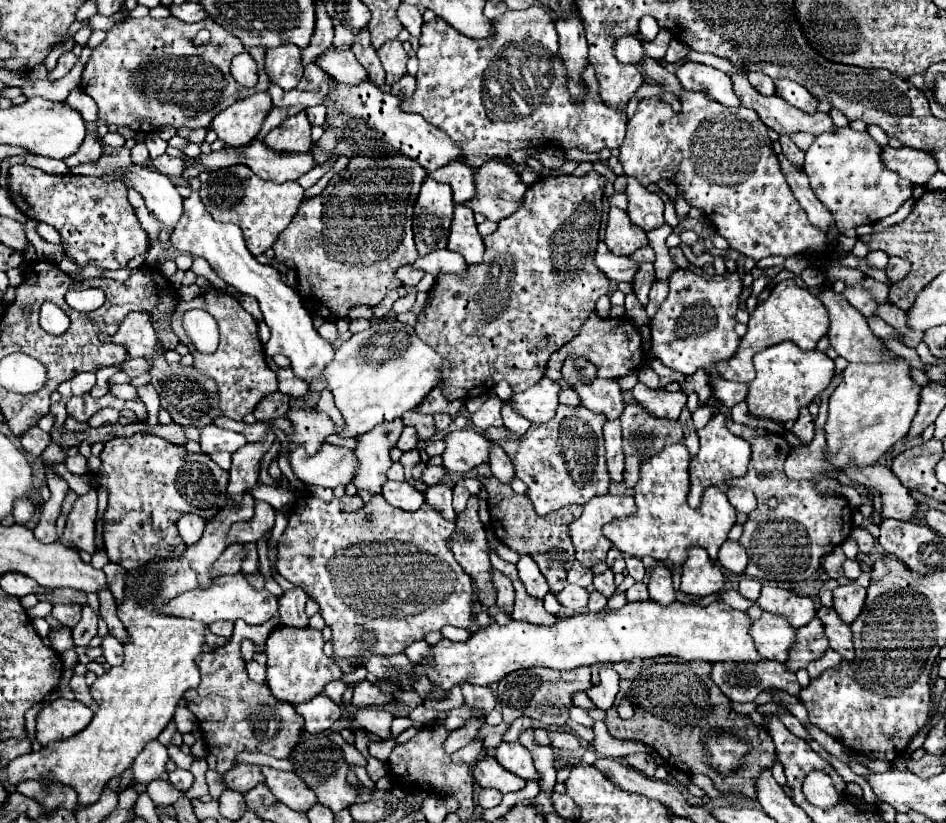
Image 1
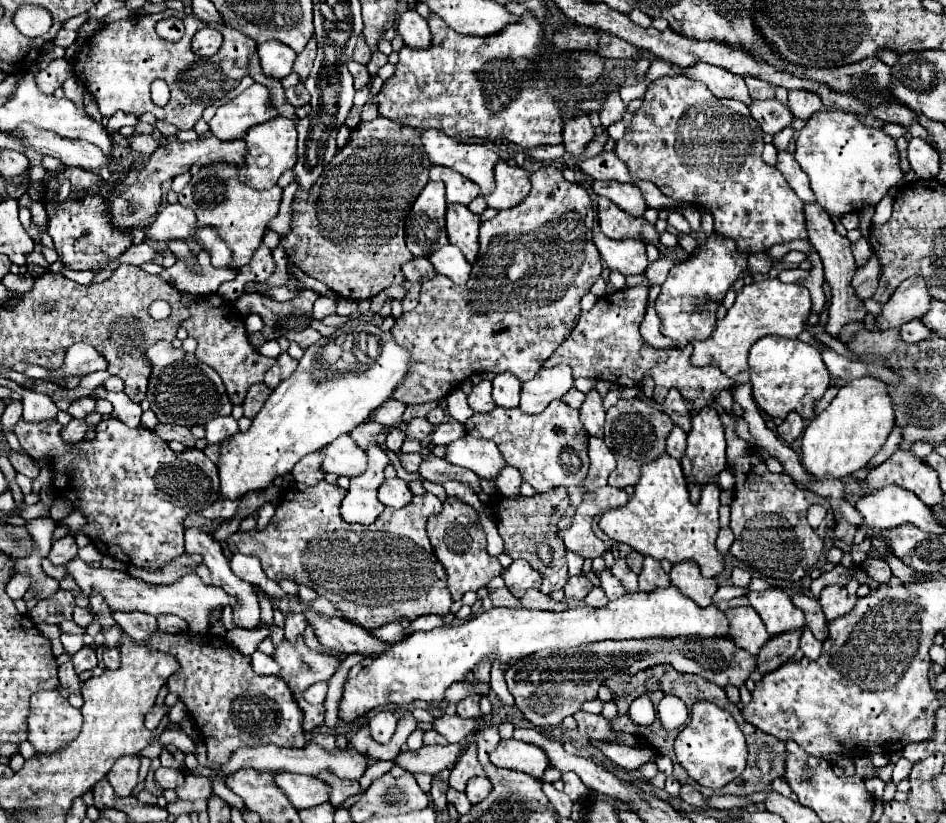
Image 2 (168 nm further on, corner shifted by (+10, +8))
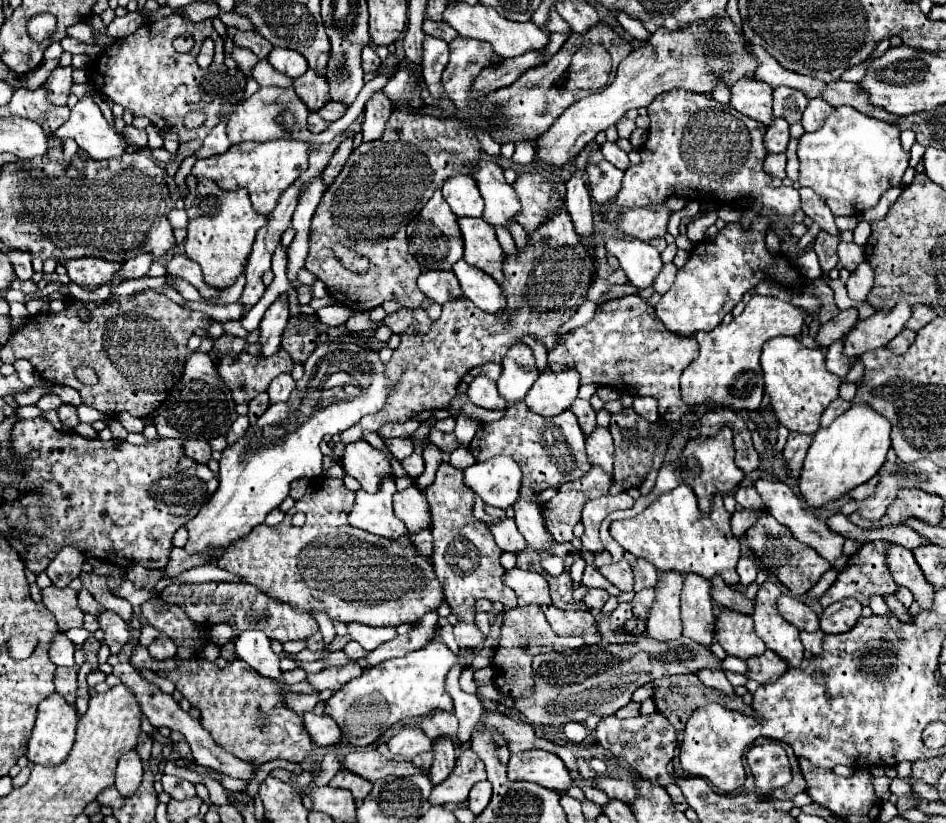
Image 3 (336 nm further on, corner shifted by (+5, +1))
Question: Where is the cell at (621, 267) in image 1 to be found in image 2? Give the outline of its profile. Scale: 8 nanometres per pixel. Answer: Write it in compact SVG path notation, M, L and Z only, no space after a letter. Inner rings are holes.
M598 233L594 235L594 243L608 267L618 269L622 275L644 273L650 265L646 257L646 245L638 239L608 239L604 233Z

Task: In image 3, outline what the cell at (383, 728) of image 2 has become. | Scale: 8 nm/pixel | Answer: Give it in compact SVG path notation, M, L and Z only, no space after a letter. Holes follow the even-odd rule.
M403 726L403 730L399 730L391 738L387 738L387 746L389 746L391 754L401 754L401 756L413 758L419 752L429 750L433 746L433 740L429 740L421 728Z

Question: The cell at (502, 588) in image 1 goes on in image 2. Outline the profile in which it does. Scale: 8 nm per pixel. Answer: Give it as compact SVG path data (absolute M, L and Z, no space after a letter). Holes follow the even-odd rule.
M506 587L490 593L490 599L492 599L492 605L494 607L522 607L520 601Z

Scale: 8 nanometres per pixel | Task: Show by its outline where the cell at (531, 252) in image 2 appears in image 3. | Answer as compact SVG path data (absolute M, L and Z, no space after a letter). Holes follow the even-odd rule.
M553 190L547 222L529 234L529 242L523 250L505 256L505 284L501 290L505 294L507 310L501 310L499 316L487 314L471 300L457 298L443 304L441 318L433 320L427 334L407 330L407 334L401 336L401 344L393 352L393 358L387 362L387 376L395 386L391 388L383 410L344 431L340 441L347 445L361 440L364 431L377 432L383 424L405 422L411 412L447 408L457 394L457 382L461 382L471 368L487 362L501 364L503 354L507 354L511 344L521 344L521 338L525 336L533 336L547 352L557 348L563 338L559 328L587 300L587 290L593 280L593 256L589 250L591 248L583 246L575 232L571 216L565 210L565 200Z

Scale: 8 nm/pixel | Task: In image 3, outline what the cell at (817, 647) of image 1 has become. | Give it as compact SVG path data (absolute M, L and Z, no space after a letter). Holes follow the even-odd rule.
M765 650L763 656L755 656L747 660L749 666L749 674L747 678L759 682L759 684L767 684L767 682L775 682L783 672L789 670L789 664L775 652Z

